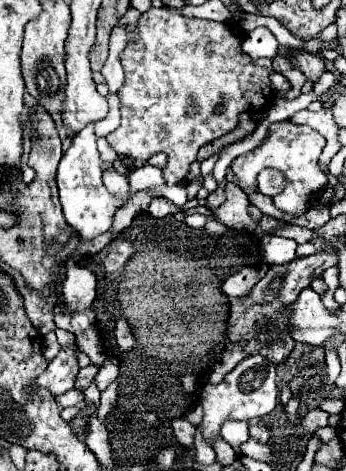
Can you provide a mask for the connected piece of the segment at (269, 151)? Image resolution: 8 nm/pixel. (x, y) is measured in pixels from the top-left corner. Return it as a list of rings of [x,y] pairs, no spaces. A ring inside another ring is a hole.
[[[291,121],[271,123],[269,129],[273,129],[269,139],[261,147],[245,155],[239,155],[231,163],[231,169],[239,181],[239,187],[247,195],[257,193],[257,175],[261,173],[261,169],[267,169],[267,167],[279,169],[285,175],[285,189],[273,197],[273,205],[291,217],[301,217],[309,209],[309,205],[317,199],[319,191],[327,185],[327,173],[319,165],[319,155],[325,147],[325,139],[315,129],[307,125],[295,125]]]

